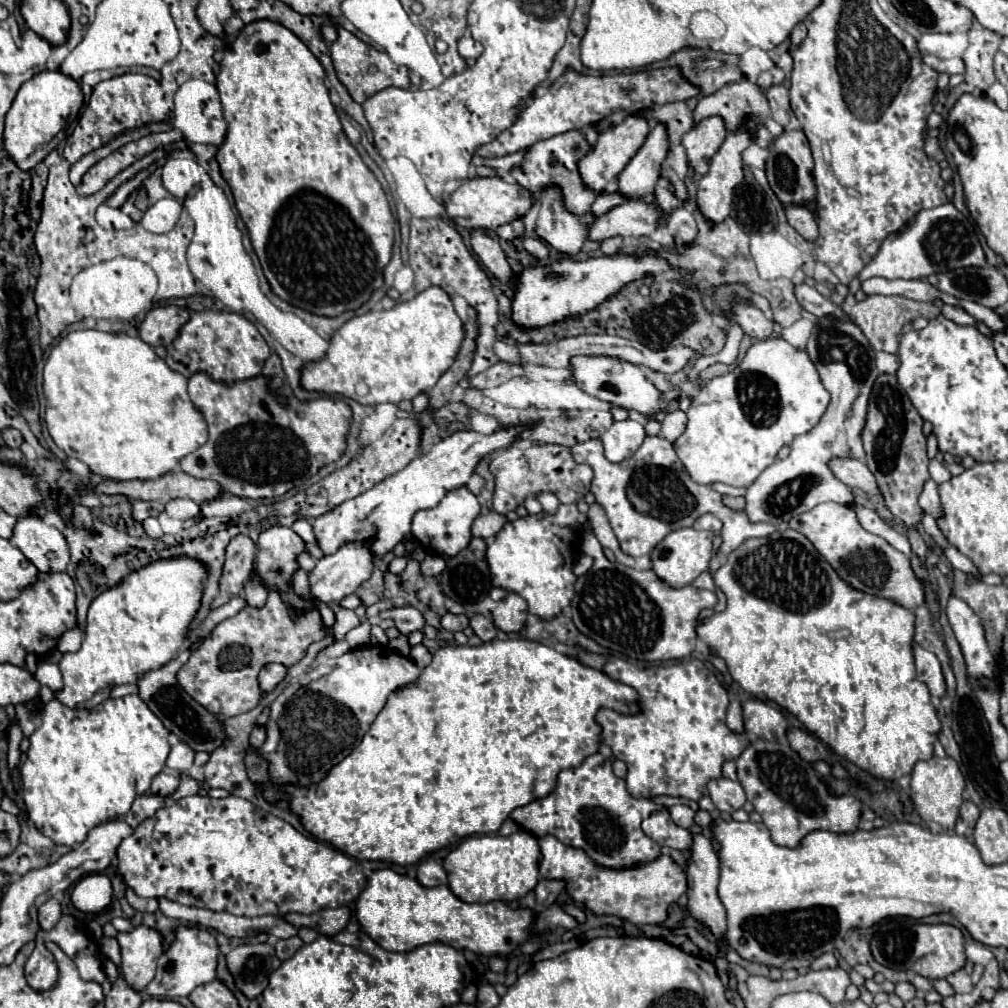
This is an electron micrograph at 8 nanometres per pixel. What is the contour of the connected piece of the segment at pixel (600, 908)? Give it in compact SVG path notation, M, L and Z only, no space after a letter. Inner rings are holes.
M553 835L539 839L543 861L539 873L543 879L561 879L573 883L573 901L583 903L595 915L617 915L641 927L647 923L663 923L669 917L669 907L687 893L687 873L669 855L659 855L649 863L635 867L611 869L595 863L583 849L575 849L557 841Z

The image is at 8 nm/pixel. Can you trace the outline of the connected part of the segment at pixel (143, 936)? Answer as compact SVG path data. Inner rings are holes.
M147 925L135 927L131 933L119 933L121 945L121 975L143 991L155 975L157 959L163 953L163 935Z

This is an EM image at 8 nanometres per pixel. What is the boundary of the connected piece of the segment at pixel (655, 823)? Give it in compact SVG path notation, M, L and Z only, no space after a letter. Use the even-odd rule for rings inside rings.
M667 809L657 811L651 817L647 817L643 821L643 831L661 847L671 847L671 849L681 849L681 851L691 849L693 833L689 829L675 825Z

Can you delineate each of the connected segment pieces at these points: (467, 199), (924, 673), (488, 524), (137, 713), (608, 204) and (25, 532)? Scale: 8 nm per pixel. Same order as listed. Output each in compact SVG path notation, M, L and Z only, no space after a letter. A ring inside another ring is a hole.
M473 177L467 179L463 185L459 185L451 195L449 201L445 201L445 217L453 221L459 227L467 229L497 229L503 223L509 223L517 217L521 217L531 207L531 193L519 183L507 183L501 177Z
M915 645L913 651L915 651L913 655L917 655L917 679L929 687L933 697L941 699L947 693L947 685L939 659L931 651L923 649L921 645Z
M485 511L481 513L475 521L473 521L473 527L471 527L471 533L473 537L481 537L481 539L489 539L493 537L505 523L505 517L495 513L495 511Z
M127 695L121 699L107 699L101 703L101 711L79 711L61 705L57 699L49 701L41 713L41 723L29 737L31 747L27 751L27 761L21 767L23 779L23 801L29 819L35 827L47 835L57 845L75 845L85 841L87 833L107 821L123 819L131 809L137 795L149 791L155 775L165 767L169 755L167 743L169 731L155 717L155 713L145 705L139 695Z
M613 193L613 195L607 195L607 197L599 195L599 197L595 199L593 213L595 213L595 215L603 215L603 213L607 213L609 209L613 209L615 205L619 205L619 203L625 203L625 201L627 201L627 199L625 199L623 195L619 195L619 193Z
M39 517L19 519L11 543L39 571L65 571L69 563L69 547L63 533L51 525L45 525Z

